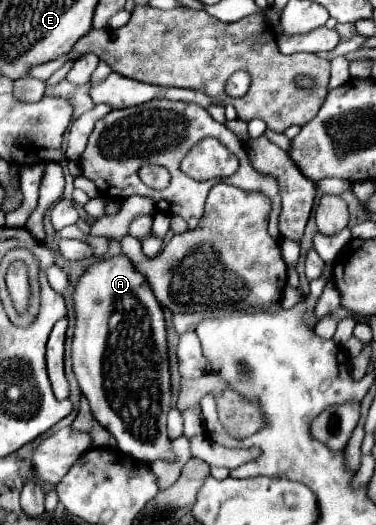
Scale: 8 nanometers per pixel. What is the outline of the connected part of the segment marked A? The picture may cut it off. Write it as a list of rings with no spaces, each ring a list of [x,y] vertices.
[[[125,255],[107,257],[93,263],[75,283],[73,293],[75,333],[71,343],[71,363],[77,383],[89,401],[93,417],[117,439],[117,447],[135,461],[155,463],[175,459],[167,437],[167,413],[171,409],[171,373],[167,355],[167,323],[145,275],[137,271]]]

